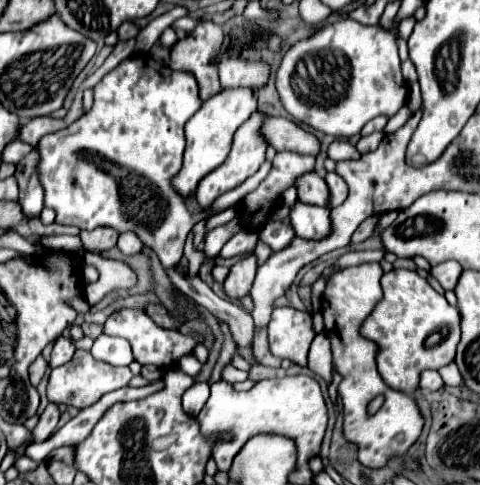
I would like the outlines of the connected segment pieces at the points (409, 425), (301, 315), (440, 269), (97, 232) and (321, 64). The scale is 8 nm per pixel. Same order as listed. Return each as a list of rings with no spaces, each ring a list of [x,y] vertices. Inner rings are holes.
[[[378,262],[360,264],[354,268],[344,268],[330,276],[326,290],[322,294],[322,316],[324,316],[324,334],[332,342],[332,364],[334,372],[342,374],[344,380],[338,384],[338,394],[344,404],[344,436],[350,442],[358,444],[358,460],[368,468],[382,468],[392,456],[406,454],[406,450],[418,440],[424,418],[412,396],[392,390],[386,386],[376,368],[378,344],[366,340],[360,334],[362,322],[382,300],[380,276],[382,268]],[[376,396],[384,396],[382,412],[368,416],[366,406]]]
[[[290,306],[274,308],[272,320],[268,324],[268,340],[274,356],[288,358],[294,364],[306,366],[312,338],[314,332],[310,312],[300,312]]]
[[[442,262],[442,264],[434,266],[430,272],[442,284],[444,290],[452,290],[462,274],[462,266],[458,262]]]
[[[98,226],[94,230],[82,230],[80,236],[82,236],[82,242],[84,242],[86,250],[90,250],[90,252],[106,252],[112,246],[116,246],[120,232],[110,228],[110,226]]]
[[[338,20],[334,24],[326,24],[308,40],[296,42],[284,54],[276,76],[276,88],[284,108],[292,114],[292,118],[336,138],[350,138],[360,134],[362,126],[376,116],[394,116],[408,98],[408,84],[400,74],[398,42],[394,32],[382,28],[380,24],[364,26],[356,20]]]

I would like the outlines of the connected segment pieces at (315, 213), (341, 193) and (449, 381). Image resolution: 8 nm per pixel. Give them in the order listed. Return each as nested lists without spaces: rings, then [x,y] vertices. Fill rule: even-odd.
[[[296,202],[292,206],[290,220],[292,220],[292,228],[298,238],[318,242],[318,240],[324,240],[332,234],[332,218],[330,218],[328,208]]]
[[[328,172],[326,178],[324,178],[332,190],[332,208],[334,206],[340,206],[344,200],[346,200],[346,194],[348,194],[348,184],[344,182],[342,176],[338,176],[336,172]]]
[[[454,362],[448,364],[448,366],[444,366],[444,368],[440,368],[438,372],[440,372],[440,376],[442,376],[442,380],[444,380],[446,386],[458,386],[462,382],[462,376],[460,376],[458,366]]]

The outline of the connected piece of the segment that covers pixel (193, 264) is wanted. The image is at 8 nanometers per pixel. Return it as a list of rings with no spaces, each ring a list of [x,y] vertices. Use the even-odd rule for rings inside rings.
[[[192,234],[188,236],[188,240],[186,240],[184,245],[184,256],[188,258],[189,261],[189,274],[190,276],[198,275],[199,268],[203,260],[206,258],[206,255],[203,251],[197,251],[193,247],[192,242]]]

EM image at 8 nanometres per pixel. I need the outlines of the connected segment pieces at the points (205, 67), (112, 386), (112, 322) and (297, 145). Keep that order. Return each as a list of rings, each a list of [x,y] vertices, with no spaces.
[[[198,20],[196,28],[172,46],[168,66],[172,70],[188,70],[196,74],[202,100],[208,100],[220,92],[218,68],[212,64],[212,58],[220,52],[222,42],[224,30],[218,24],[212,20]]]
[[[76,350],[74,358],[68,364],[62,364],[58,368],[52,368],[50,382],[48,382],[48,400],[60,402],[60,404],[74,404],[78,408],[86,408],[94,402],[98,402],[104,394],[124,388],[132,378],[130,368],[116,368],[106,362],[98,362],[92,358],[86,350]]]
[[[119,310],[110,316],[103,327],[104,334],[108,336],[120,336],[120,338],[126,338],[132,346],[132,352],[134,352],[134,360],[138,360],[142,366],[144,364],[154,364],[154,366],[164,366],[166,368],[174,368],[180,360],[180,356],[192,352],[192,348],[200,342],[200,338],[196,336],[188,336],[188,334],[182,334],[178,330],[166,330],[166,328],[160,328],[150,316],[146,316],[146,312],[142,310]]]
[[[268,116],[264,122],[264,136],[268,138],[268,144],[274,146],[278,152],[290,150],[310,156],[320,154],[320,140],[288,118]]]

